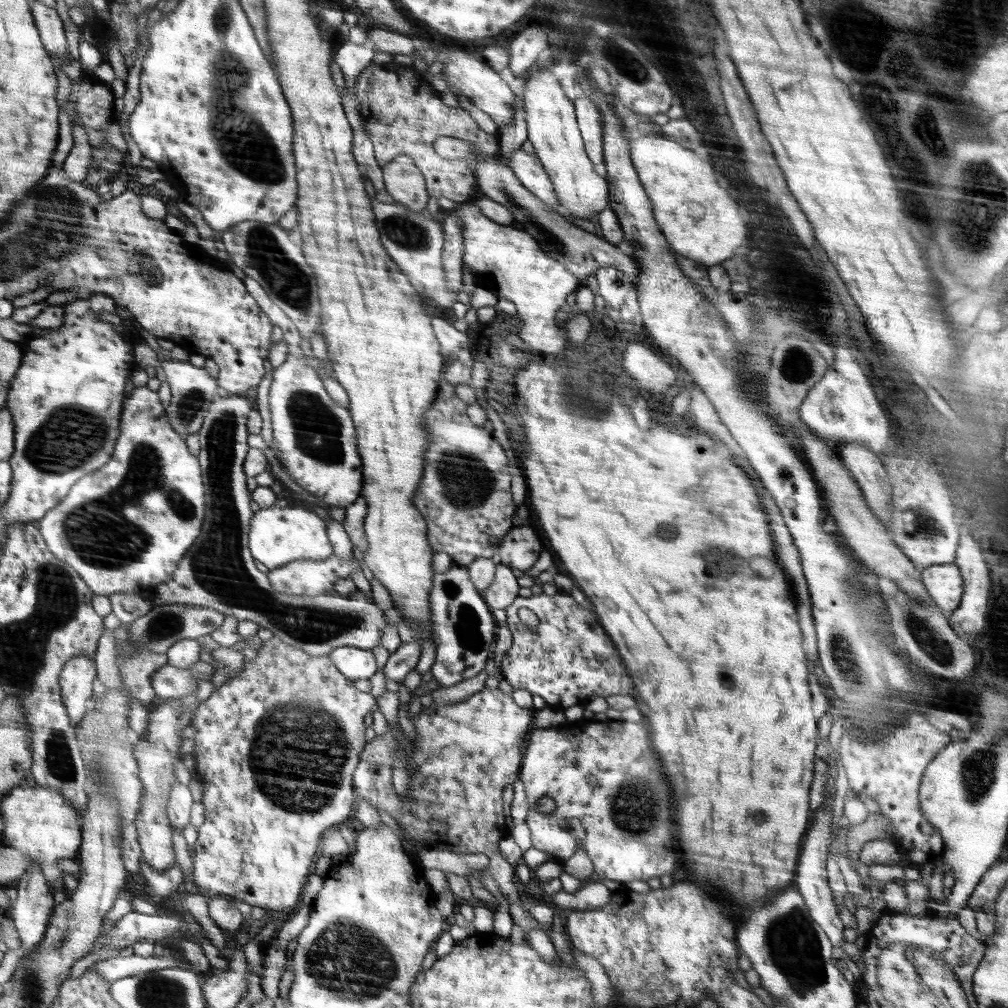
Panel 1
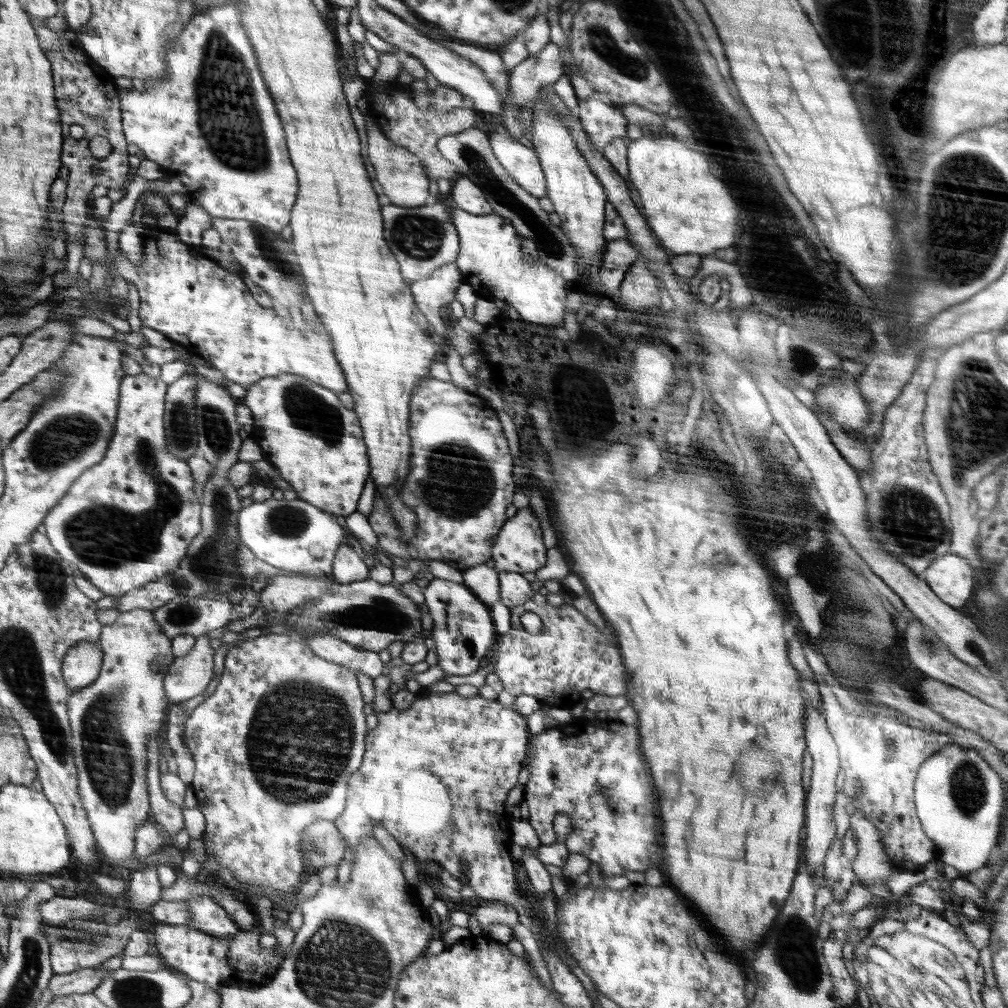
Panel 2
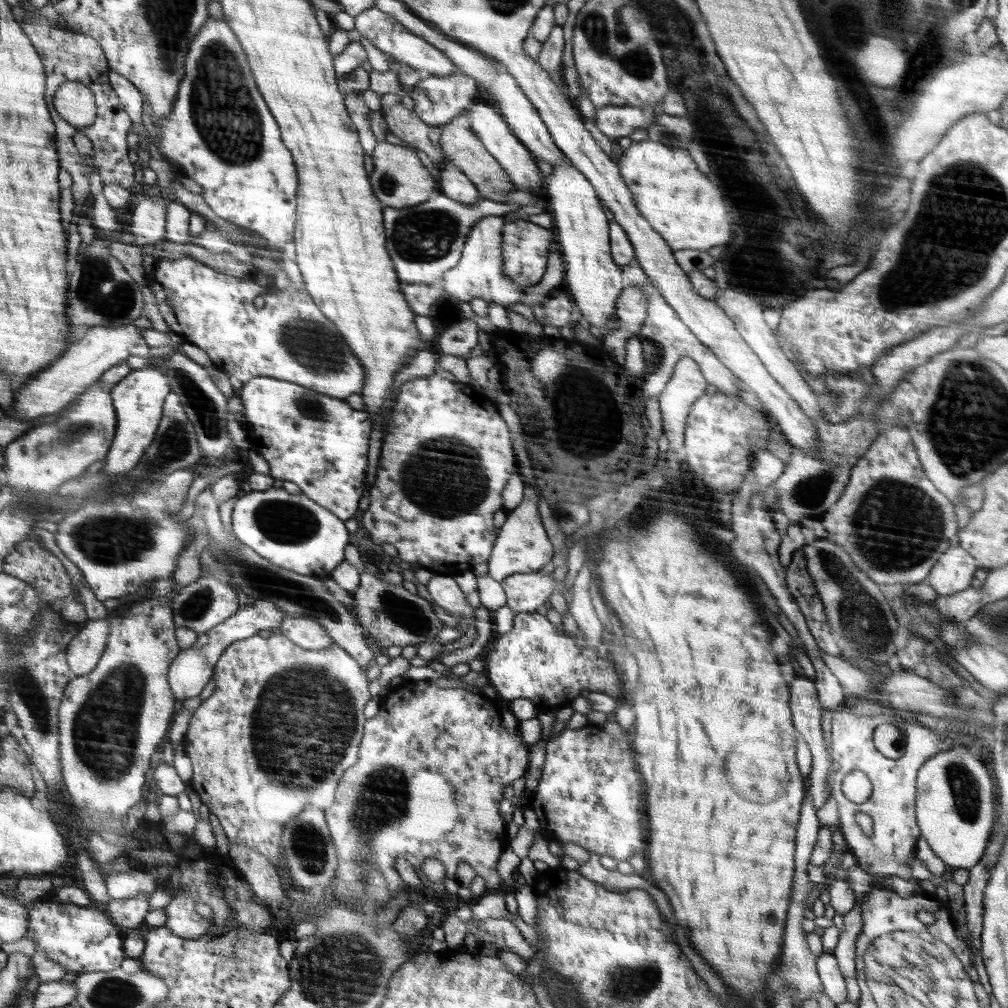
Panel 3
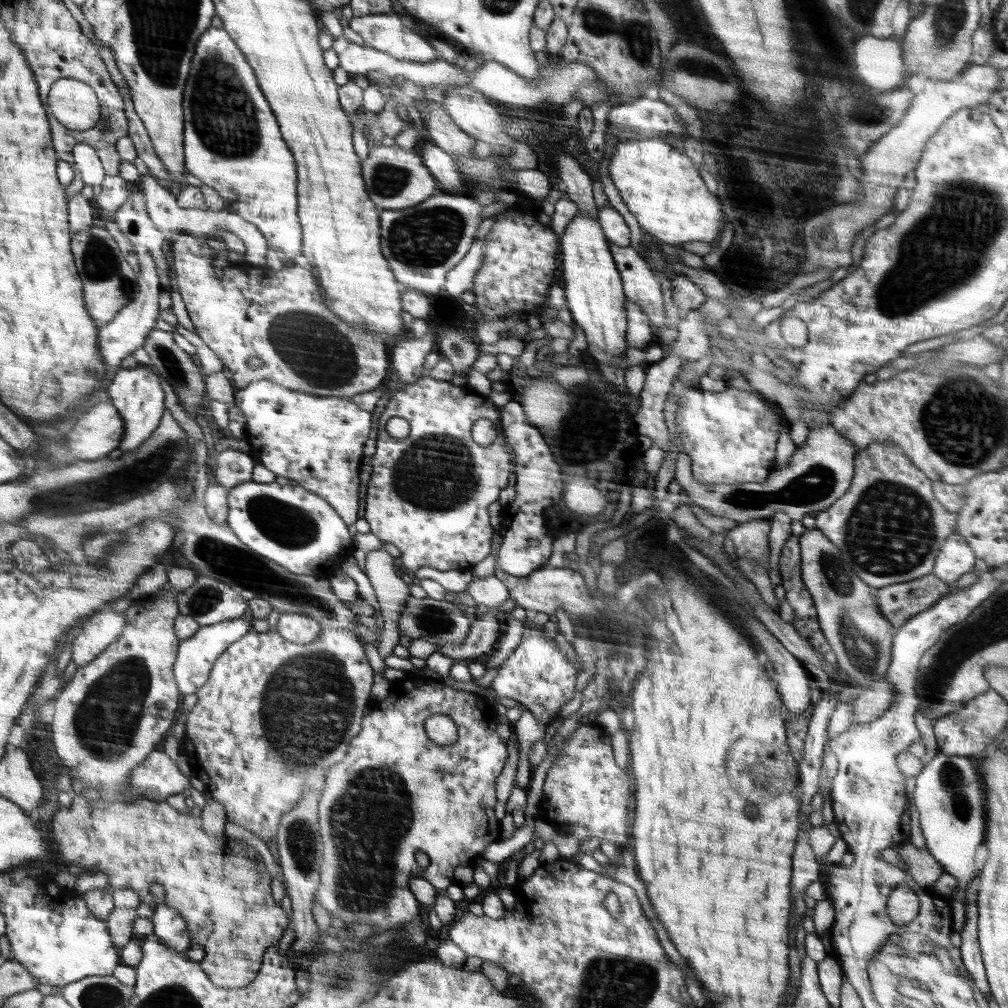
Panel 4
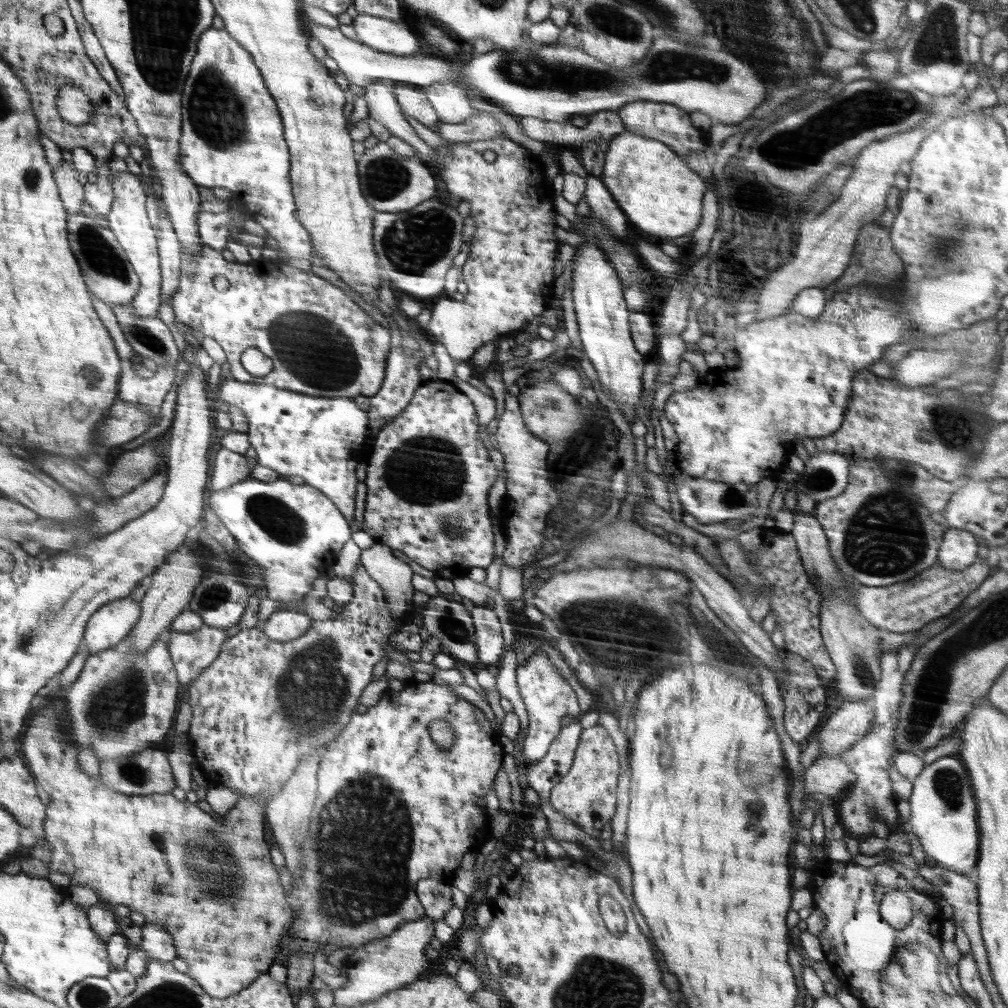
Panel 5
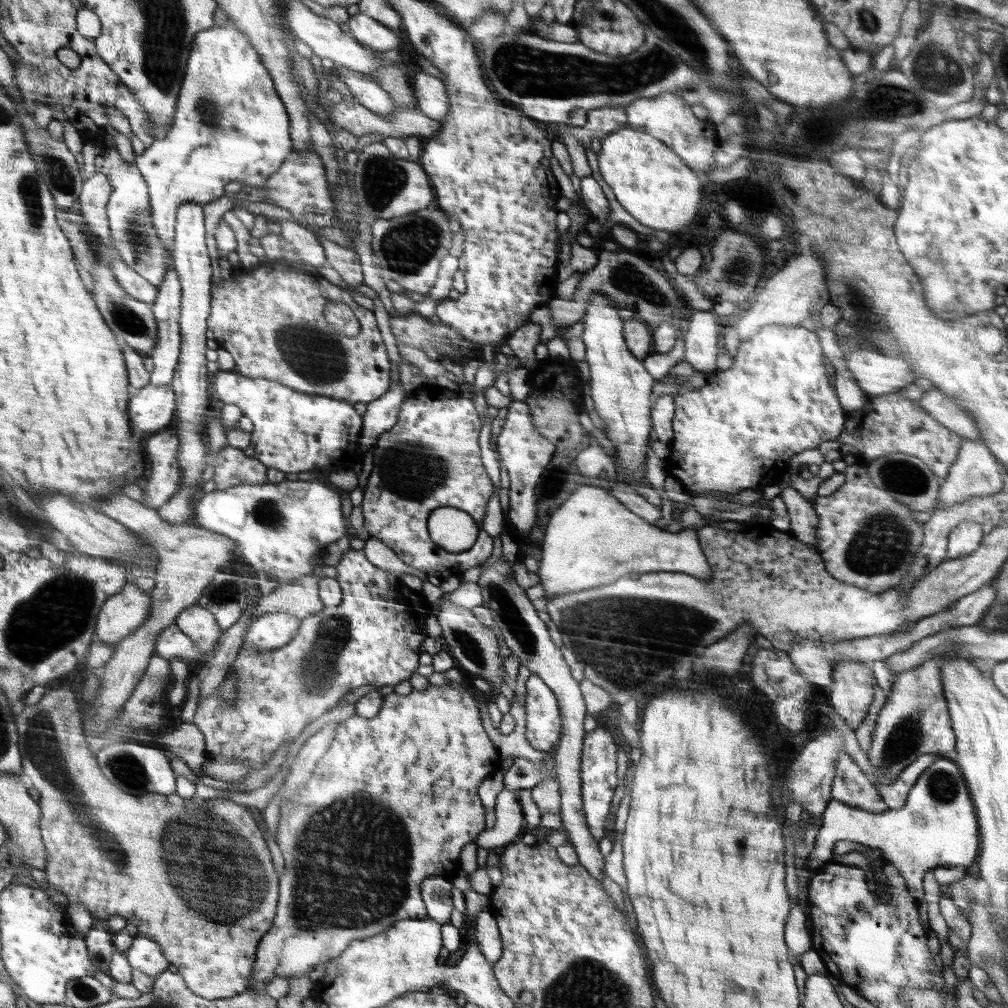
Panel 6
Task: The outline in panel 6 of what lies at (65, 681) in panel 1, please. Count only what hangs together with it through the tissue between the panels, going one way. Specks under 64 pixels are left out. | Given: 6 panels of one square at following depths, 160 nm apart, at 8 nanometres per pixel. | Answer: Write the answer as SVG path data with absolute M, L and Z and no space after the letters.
M126 584L117 595L110 596L98 616L98 641L115 645L133 634L150 616L150 595L136 584Z

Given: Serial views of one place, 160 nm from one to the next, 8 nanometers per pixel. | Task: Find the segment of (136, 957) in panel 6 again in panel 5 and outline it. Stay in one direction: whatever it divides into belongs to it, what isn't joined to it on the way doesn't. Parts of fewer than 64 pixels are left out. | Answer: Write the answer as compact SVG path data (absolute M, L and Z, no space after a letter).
M148 922L141 929L142 940L138 947L147 956L147 960L155 958L166 962L177 957L173 938L164 930L162 924Z

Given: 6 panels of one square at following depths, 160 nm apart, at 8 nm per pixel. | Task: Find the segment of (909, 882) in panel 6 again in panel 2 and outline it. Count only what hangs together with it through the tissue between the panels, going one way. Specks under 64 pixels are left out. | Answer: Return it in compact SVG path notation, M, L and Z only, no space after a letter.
M950 744L920 765L915 784L916 814L924 834L934 841L940 852L938 860L954 867L960 878L986 866L997 845L1007 807L1006 784L1000 775L976 750Z

